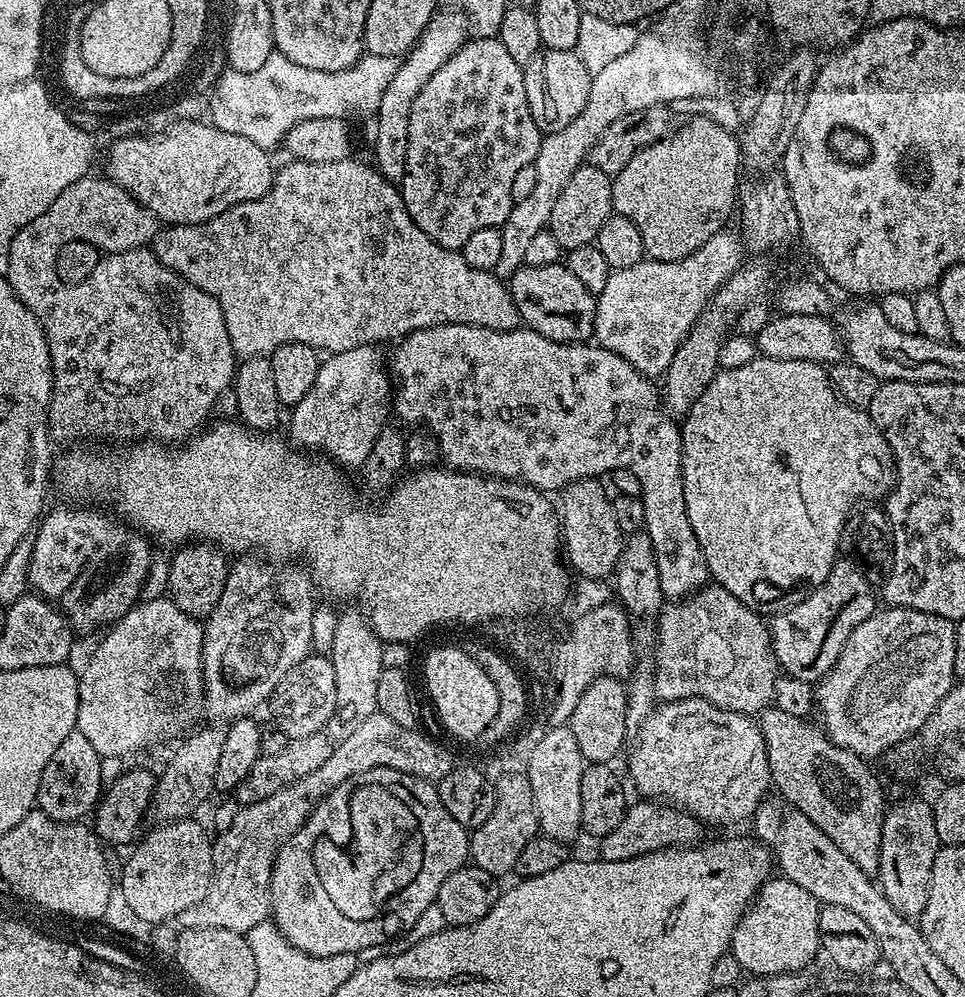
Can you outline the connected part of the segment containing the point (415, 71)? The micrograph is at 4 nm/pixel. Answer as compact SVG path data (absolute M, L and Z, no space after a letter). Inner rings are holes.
M456 10L437 11L420 40L412 47L412 51L401 61L400 69L390 78L390 86L386 86L386 94L382 94L382 106L378 106L374 123L376 123L376 145L372 148L371 159L376 171L394 185L399 185L406 174L406 146L408 145L408 127L410 126L410 106L414 98L418 98L418 90L452 57L469 39L470 25L463 15Z

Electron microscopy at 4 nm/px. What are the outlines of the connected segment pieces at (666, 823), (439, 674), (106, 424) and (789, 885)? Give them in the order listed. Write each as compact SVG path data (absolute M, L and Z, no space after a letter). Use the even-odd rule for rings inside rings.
M640 798L637 801L637 804L636 801L629 803L622 822L618 822L615 830L610 830L610 834L599 837L599 859L626 862L630 858L638 858L642 854L650 854L663 848L692 846L701 839L701 821L693 818L690 813L683 812L681 808L674 808L671 804L662 804L647 798Z
M436 648L424 660L424 688L436 707L436 716L440 724L452 736L460 740L479 741L480 735L494 722L494 714L498 714L498 690L494 690L494 682L490 682L486 670L478 666L475 655L471 651L463 652L460 648Z
M89 174L66 186L61 194L51 203L50 210L40 214L33 221L22 226L18 234L11 242L10 262L7 263L7 270L4 273L16 296L27 308L35 313L42 330L46 334L46 342L50 350L50 366L52 367L52 397L48 407L48 431L52 433L52 439L57 445L72 446L75 440L128 440L124 442L159 442L164 446L176 446L187 441L196 435L209 423L208 415L212 416L215 403L222 391L232 387L232 381L236 375L238 357L232 348L230 334L226 334L226 318L222 318L222 306L206 290L194 286L189 280L183 280L180 273L173 268L166 267L156 257L151 247L140 248L148 243L153 243L157 233L160 231L160 221L156 216L148 213L148 218L96 218L96 224L84 224L84 216L76 220L76 204L116 204L118 196L128 193L116 181L109 177L98 178L95 174ZM80 239L89 242L101 255L98 266L94 266L94 274L86 278L86 282L67 284L58 278L56 262L58 251L66 242Z
M770 878L738 922L732 935L730 955L738 958L741 969L752 976L773 976L805 971L804 967L821 951L818 918L821 903L798 882Z

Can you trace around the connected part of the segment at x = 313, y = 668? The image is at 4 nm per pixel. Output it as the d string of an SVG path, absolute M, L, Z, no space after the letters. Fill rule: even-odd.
M310 654L278 686L272 691L270 707L275 727L281 728L286 735L297 740L306 738L315 732L324 732L330 722L330 714L334 714L334 666L328 656Z

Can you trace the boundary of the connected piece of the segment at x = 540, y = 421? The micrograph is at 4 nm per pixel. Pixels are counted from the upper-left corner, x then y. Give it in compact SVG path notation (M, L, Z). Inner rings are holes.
M439 324L433 328L422 328L418 332L409 332L403 340L395 345L390 352L390 372L398 381L394 388L394 412L401 416L408 426L423 426L438 442L440 455L447 467L455 468L457 472L474 472L482 476L494 476L497 480L518 480L522 484L529 484L532 488L539 488L545 494L555 493L557 490L573 484L579 480L604 478L614 469L630 470L634 478L640 483L642 506L645 507L645 522L643 531L648 533L650 542L654 546L654 562L658 562L658 578L662 582L662 590L669 601L679 602L700 591L709 583L710 573L708 563L702 554L702 546L698 546L698 534L690 526L690 514L686 514L686 494L684 493L684 479L682 478L682 438L681 425L664 410L661 393L649 377L643 376L626 358L618 358L610 350L593 346L591 343L559 344L550 338L542 338L542 334L533 332L527 326L521 326L509 332L486 330L482 326L469 324Z

